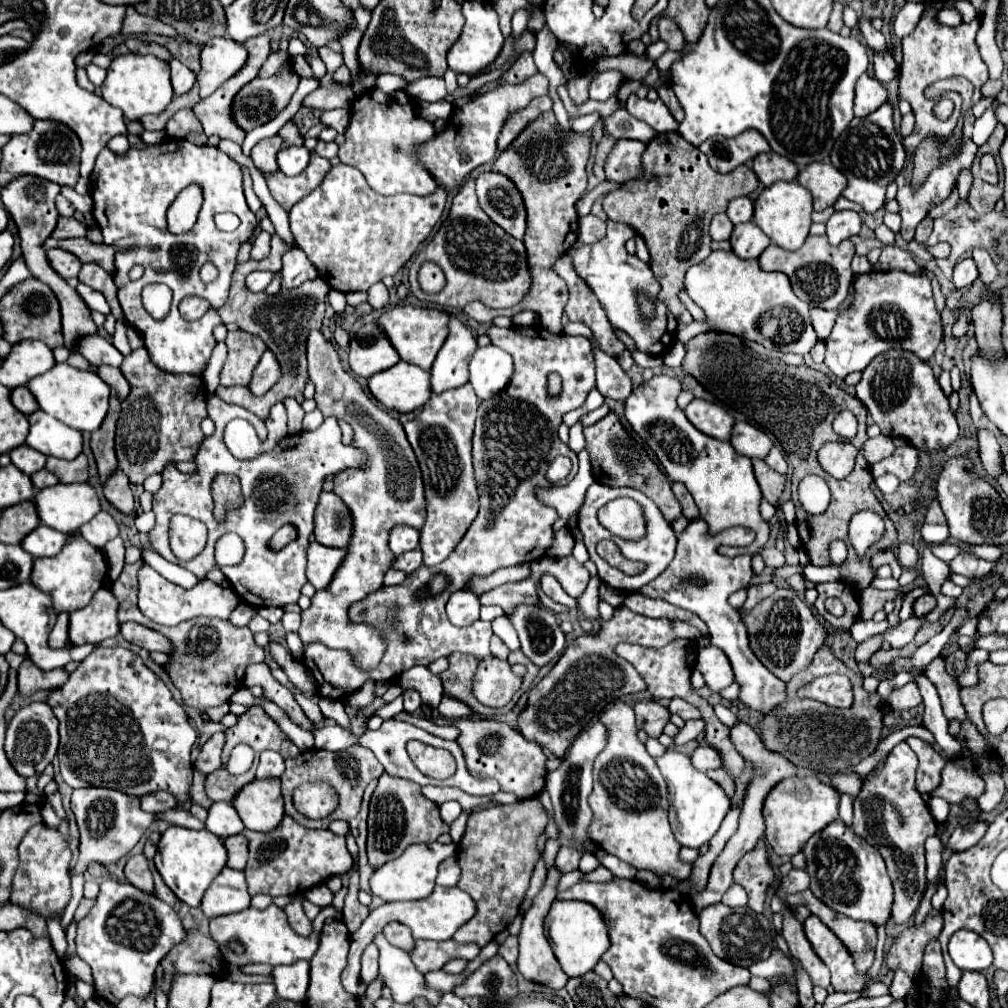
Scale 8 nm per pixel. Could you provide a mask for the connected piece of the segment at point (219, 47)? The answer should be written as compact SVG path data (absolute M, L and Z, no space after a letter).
M214 37L202 45L200 51L200 71L196 73L196 83L200 87L200 97L208 97L230 79L246 63L246 49L232 39Z

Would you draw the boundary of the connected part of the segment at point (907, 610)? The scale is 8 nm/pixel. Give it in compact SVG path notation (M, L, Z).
M917 588L906 594L906 597L902 603L901 610L899 612L900 620L907 620L913 615L913 602L921 595L930 593L928 588Z

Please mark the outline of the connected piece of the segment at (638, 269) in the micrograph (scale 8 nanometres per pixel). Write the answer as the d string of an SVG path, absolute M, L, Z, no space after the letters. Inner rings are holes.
M608 219L606 225L608 225L606 239L600 239L598 243L592 243L592 245L582 243L578 239L570 247L568 255L572 259L572 265L574 265L576 273L590 285L590 289L598 297L598 301L600 301L602 309L606 311L610 323L616 329L626 331L636 341L640 351L644 351L648 355L662 355L672 343L674 329L672 331L668 329L668 309L666 309L666 305L656 299L660 285L654 279L652 269L646 263L642 263L638 257L628 255L626 249L624 249L624 243L630 237L636 237L636 231L630 225L618 223L618 221L612 221L612 219ZM640 293L644 293L654 303L656 315L652 319L642 317L642 311L640 311L640 305L638 305L638 299L636 299Z

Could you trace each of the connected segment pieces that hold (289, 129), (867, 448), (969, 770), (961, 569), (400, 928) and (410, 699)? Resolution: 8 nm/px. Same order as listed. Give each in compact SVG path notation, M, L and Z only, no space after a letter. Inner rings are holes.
M288 121L288 123L278 131L278 135L285 141L282 143L282 149L290 147L290 145L303 145L304 139L300 131L298 131L298 125L296 125L294 121Z
M880 435L880 437L876 437L876 439L868 439L868 441L864 443L864 447L862 447L864 459L866 459L870 465L874 465L874 463L882 461L884 457L892 455L892 451L894 451L894 443L892 443L892 439L886 437L886 435Z
M962 755L948 759L948 765L942 771L942 783L930 795L942 797L950 805L960 803L964 797L980 797L984 791L984 781L976 773L976 767L964 761Z
M960 553L956 559L950 561L950 571L960 573L964 577L984 577L986 573L990 573L994 567L992 561L984 561L978 559L972 553Z
M388 923L388 925L384 927L384 935L386 935L386 939L388 939L392 945L396 945L396 947L400 947L400 949L406 949L408 953L414 949L414 939L412 939L412 935L410 935L410 929L404 927L402 923Z
M404 689L402 691L402 697L404 697L404 711L416 711L420 705L422 705L422 701L420 701L420 695L418 695L418 691L416 689Z

